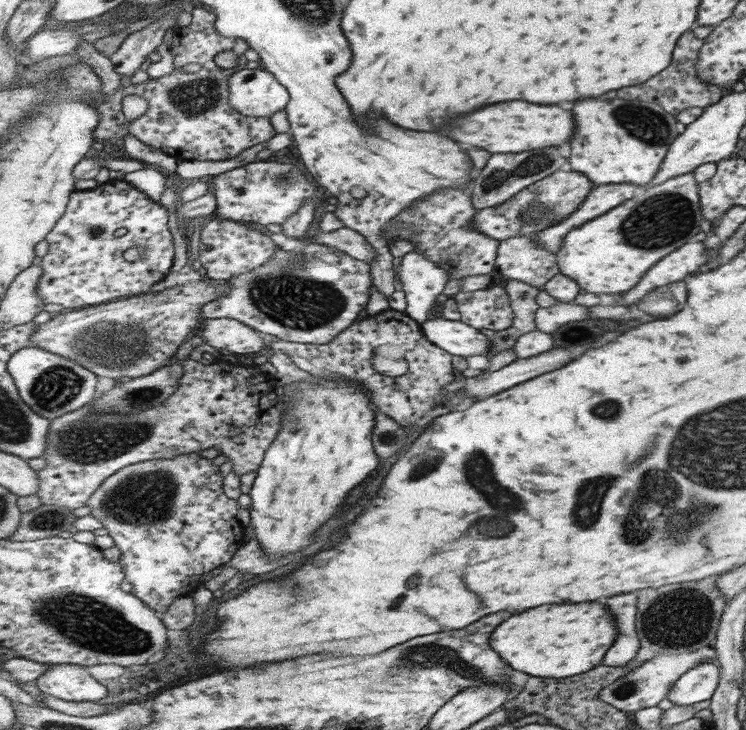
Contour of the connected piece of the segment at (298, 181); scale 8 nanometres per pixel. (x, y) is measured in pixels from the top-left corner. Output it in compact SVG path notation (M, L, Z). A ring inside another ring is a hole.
M269 159L255 161L215 175L214 193L217 195L217 208L214 218L229 219L245 223L261 224L264 227L269 224L285 225L293 214L301 210L305 200L316 200L319 188L309 180L306 168L301 169L295 164Z

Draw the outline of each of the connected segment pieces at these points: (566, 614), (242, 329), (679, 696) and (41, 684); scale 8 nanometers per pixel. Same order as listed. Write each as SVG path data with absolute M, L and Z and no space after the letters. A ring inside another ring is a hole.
M595 600L583 604L539 606L511 616L503 626L499 626L499 630L495 630L491 644L515 670L531 676L567 678L599 666L617 638L619 626L615 616L605 608L605 604Z
M232 318L203 319L198 331L210 346L238 355L259 352L266 345L264 334Z
M701 662L693 670L689 669L675 683L668 694L668 700L675 706L691 706L697 702L705 702L713 696L721 676L717 667L711 662Z
M74 664L51 665L38 678L38 688L42 693L51 694L69 702L92 703L109 696L106 682L95 680L85 666Z

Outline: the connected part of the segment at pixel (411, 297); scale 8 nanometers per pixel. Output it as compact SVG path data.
M411 252L398 261L399 280L402 290L405 292L407 307L405 312L420 323L427 322L431 318L431 312L439 304L439 294L445 292L445 286L449 282L449 271L439 267L433 261L429 260L421 252Z

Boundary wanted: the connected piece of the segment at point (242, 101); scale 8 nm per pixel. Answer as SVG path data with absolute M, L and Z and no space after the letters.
M253 65L250 68L244 68L231 76L229 80L229 87L231 87L232 106L242 112L247 117L269 117L276 112L285 110L290 105L289 89L271 71L266 68L256 69Z

